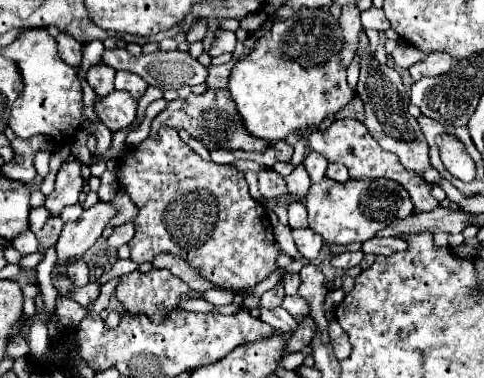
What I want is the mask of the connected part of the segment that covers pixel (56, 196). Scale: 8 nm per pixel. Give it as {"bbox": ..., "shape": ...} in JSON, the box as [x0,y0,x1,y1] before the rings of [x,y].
{"bbox":[43,160,83,216],"shape":[[[67,160],[59,168],[57,180],[55,180],[55,190],[45,198],[43,206],[51,212],[51,216],[59,216],[65,206],[77,204],[81,190],[83,190],[81,162],[79,160]]]}

